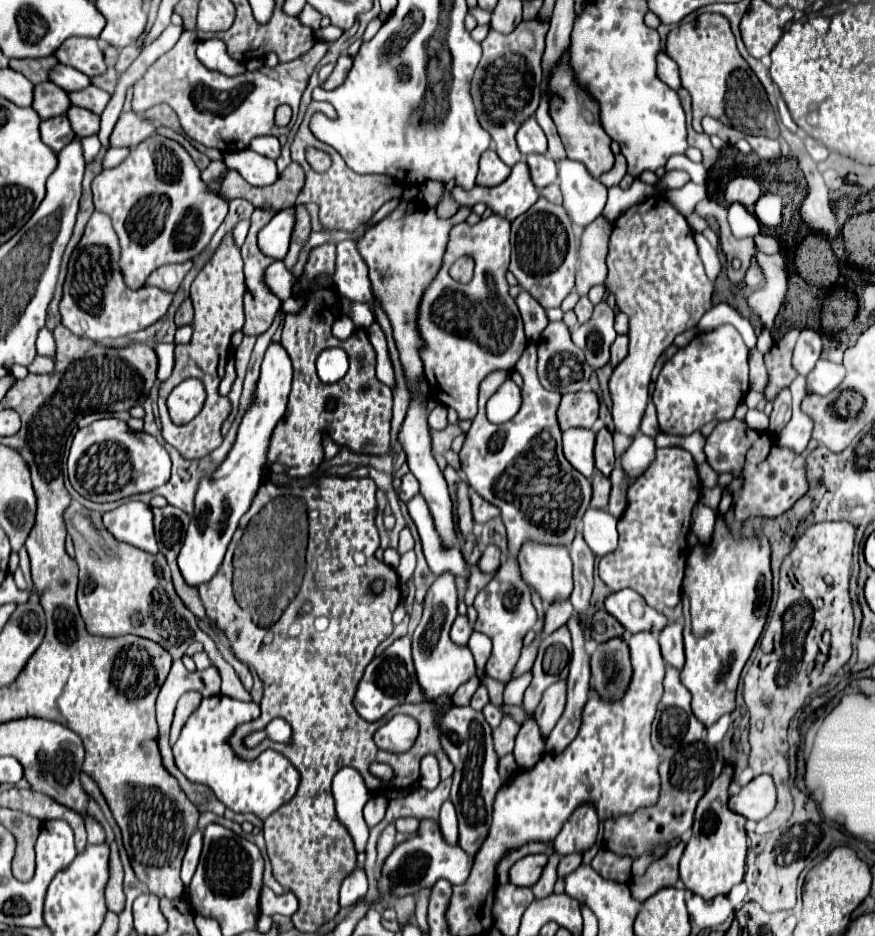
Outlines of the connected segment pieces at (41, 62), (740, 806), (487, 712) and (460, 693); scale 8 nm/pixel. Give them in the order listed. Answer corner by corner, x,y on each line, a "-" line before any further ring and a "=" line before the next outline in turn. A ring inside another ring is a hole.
53,55
45,59
9,59
9,67
13,71
23,73
31,83
47,81
47,73
55,65
57,65
57,59
53,59
=
759,775
751,779
737,795
729,797
729,809
745,819
761,821
765,819
775,807
775,785
769,775
=
487,703
485,707
483,707
483,715
485,715
485,719
487,719
487,723
495,729
495,727
499,727
499,723
501,723
501,717
503,717
503,711
499,709
499,707
495,707
493,703
=
469,679
465,685
461,685
459,689
457,689
457,693
451,697
453,699
453,703
457,703
457,705
469,705
469,701
471,701
471,697
473,697
473,693
475,693
475,689
479,687
479,679

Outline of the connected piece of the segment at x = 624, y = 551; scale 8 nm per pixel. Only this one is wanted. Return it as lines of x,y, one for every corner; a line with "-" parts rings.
679,447
657,449
653,467
649,467
649,471
645,471
645,475
641,475
641,479
637,479
629,487
629,493
627,493
629,505
617,525
619,547
609,555
601,557
601,563
599,563
599,575
611,591
633,589
645,599
647,605
655,607
657,611
675,607
681,601
681,581
683,581
683,571
687,561
687,555
683,553
683,549
687,549
691,511
699,501
699,493
701,493
701,485
699,485
699,477
697,477
697,469
691,453

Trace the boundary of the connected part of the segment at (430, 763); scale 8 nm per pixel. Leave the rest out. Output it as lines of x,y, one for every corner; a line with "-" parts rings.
425,755
421,759
421,787
435,789
439,785
439,763
433,755

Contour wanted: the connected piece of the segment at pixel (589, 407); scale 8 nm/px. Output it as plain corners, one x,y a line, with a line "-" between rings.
577,391
567,393
561,397
559,409
557,409
557,421
561,431
567,431
569,427
583,427
591,429
599,415
599,399
593,391

